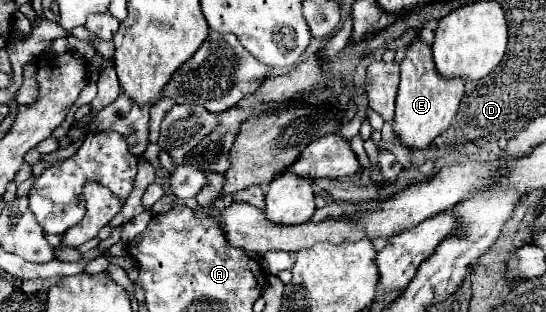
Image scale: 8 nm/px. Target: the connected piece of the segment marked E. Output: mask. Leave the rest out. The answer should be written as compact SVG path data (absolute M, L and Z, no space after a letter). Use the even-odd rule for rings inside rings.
M412 42L406 58L400 64L400 88L396 96L394 132L410 150L428 150L432 140L440 136L454 120L464 96L462 80L446 80L438 76L432 60L432 50L424 42Z

